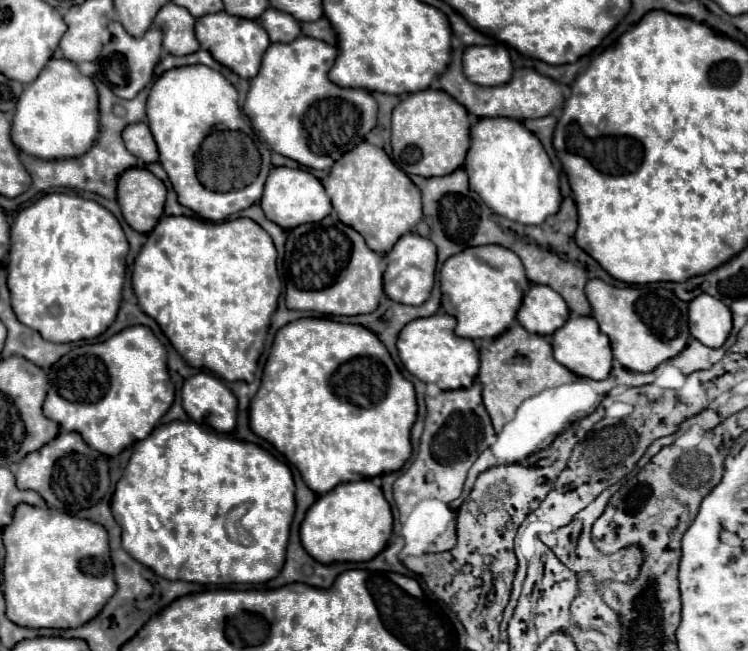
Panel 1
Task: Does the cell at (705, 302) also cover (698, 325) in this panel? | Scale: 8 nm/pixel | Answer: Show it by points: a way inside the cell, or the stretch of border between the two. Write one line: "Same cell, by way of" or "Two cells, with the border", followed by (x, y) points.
Same cell, by way of (707, 315)

